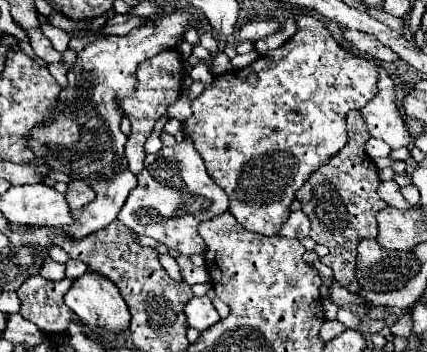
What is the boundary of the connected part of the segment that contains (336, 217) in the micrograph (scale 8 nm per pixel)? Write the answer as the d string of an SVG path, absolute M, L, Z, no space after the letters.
M351 110L347 114L347 134L349 142L321 168L317 168L305 186L297 192L297 200L303 204L303 212L311 220L309 236L329 248L329 254L321 258L325 266L335 272L335 280L345 286L349 292L359 292L359 280L355 276L355 258L357 258L357 238L377 236L377 220L375 214L383 210L387 204L377 196L377 168L373 160L365 154L365 142L369 140L365 122L359 110Z

